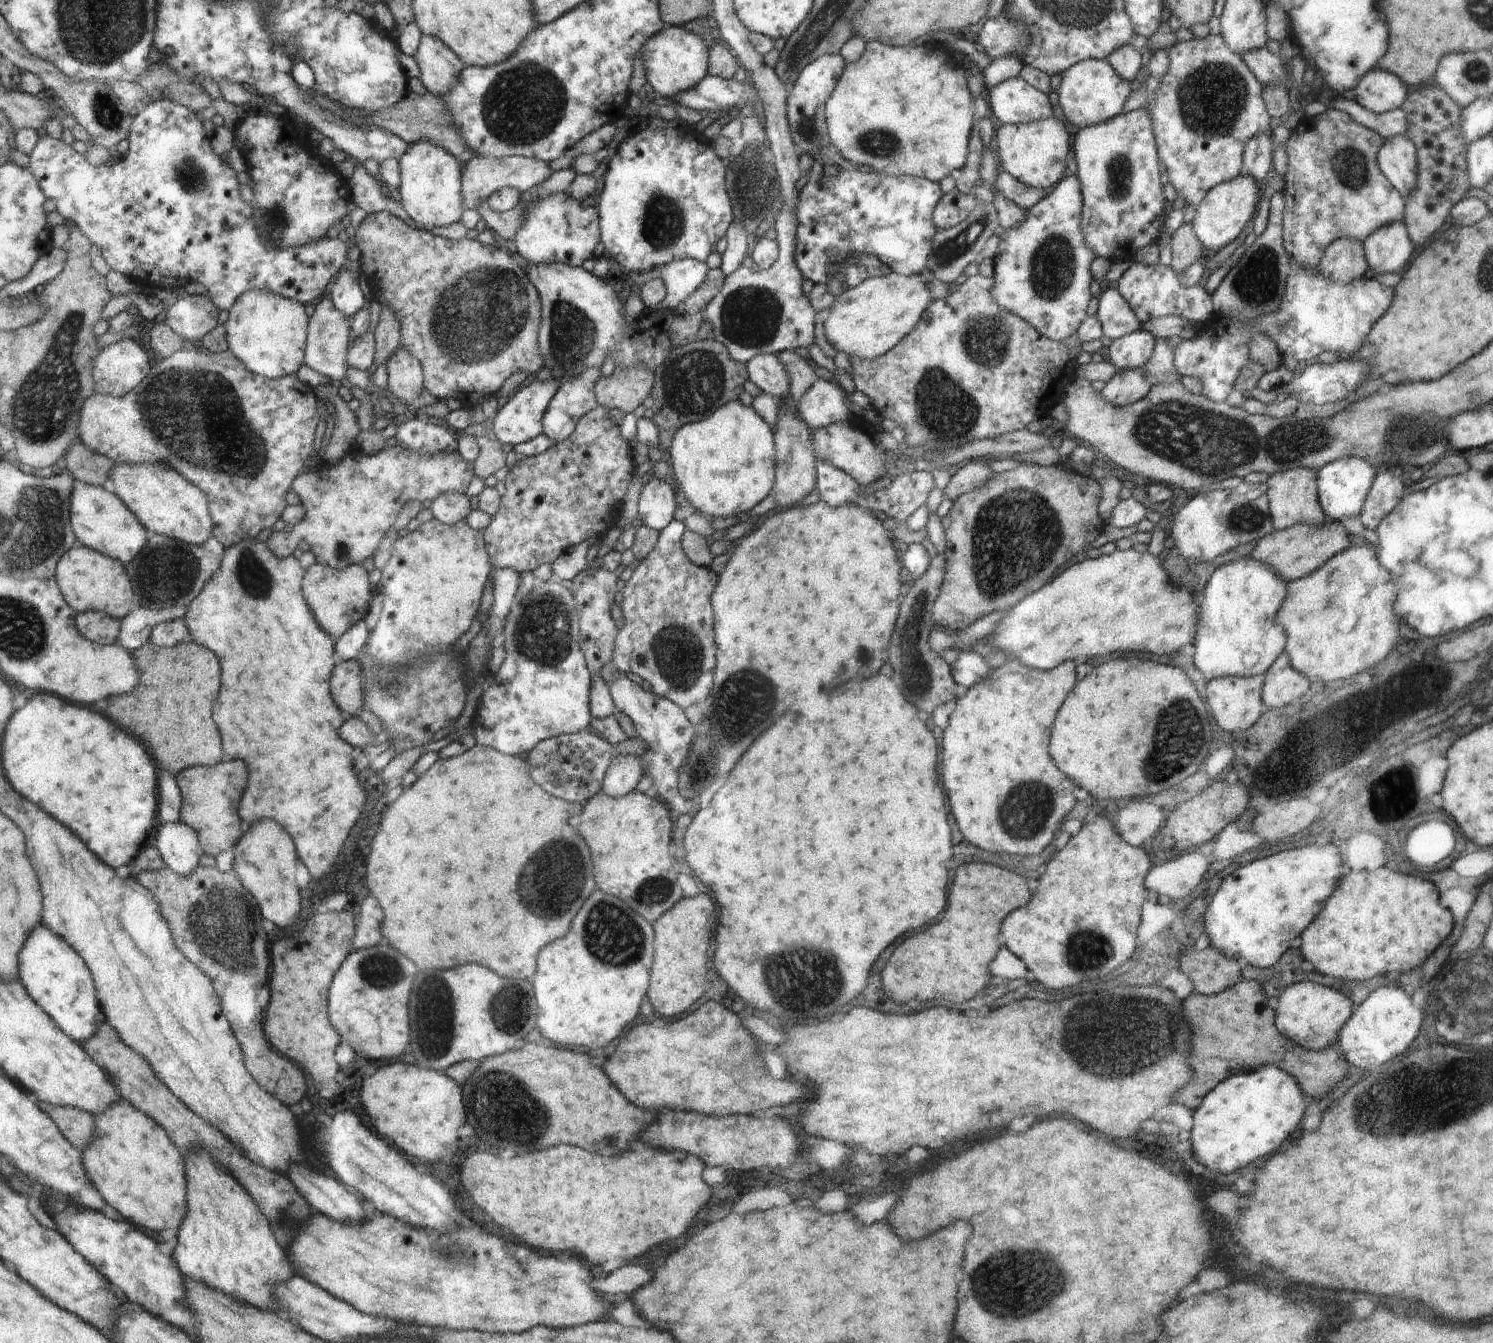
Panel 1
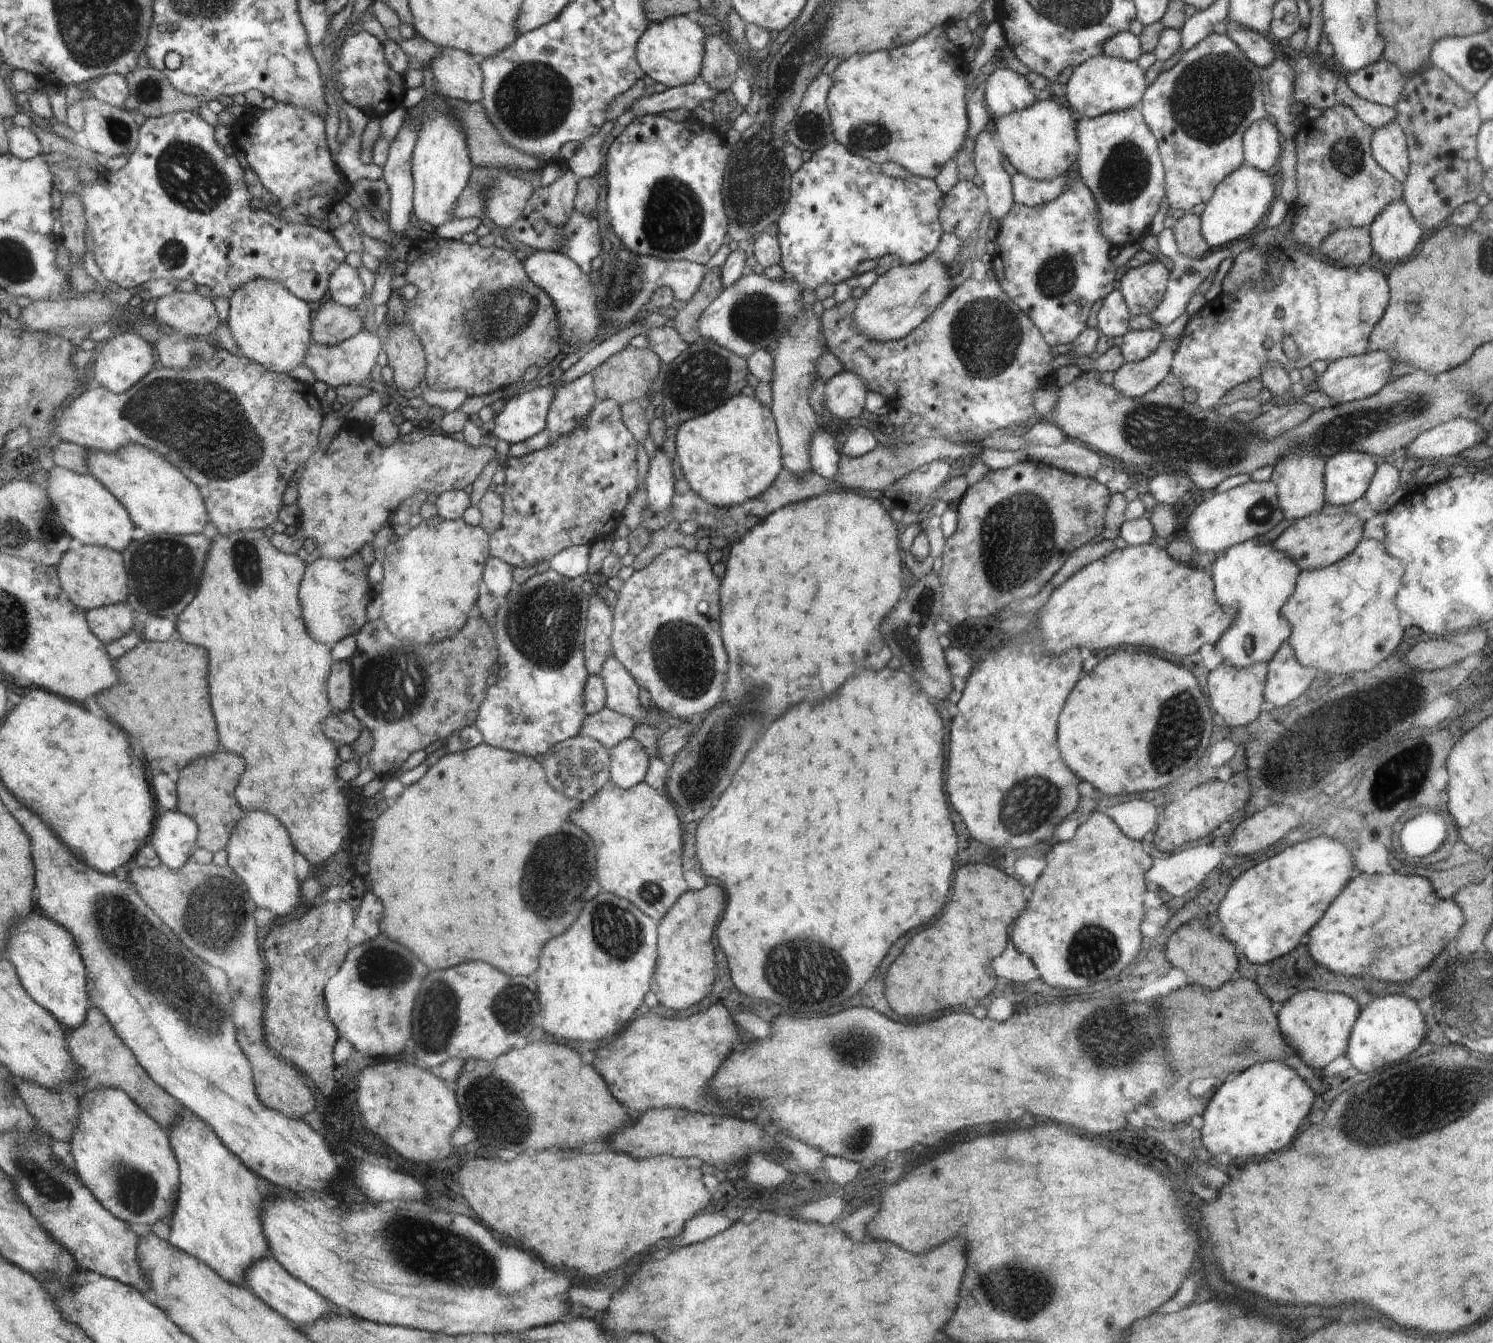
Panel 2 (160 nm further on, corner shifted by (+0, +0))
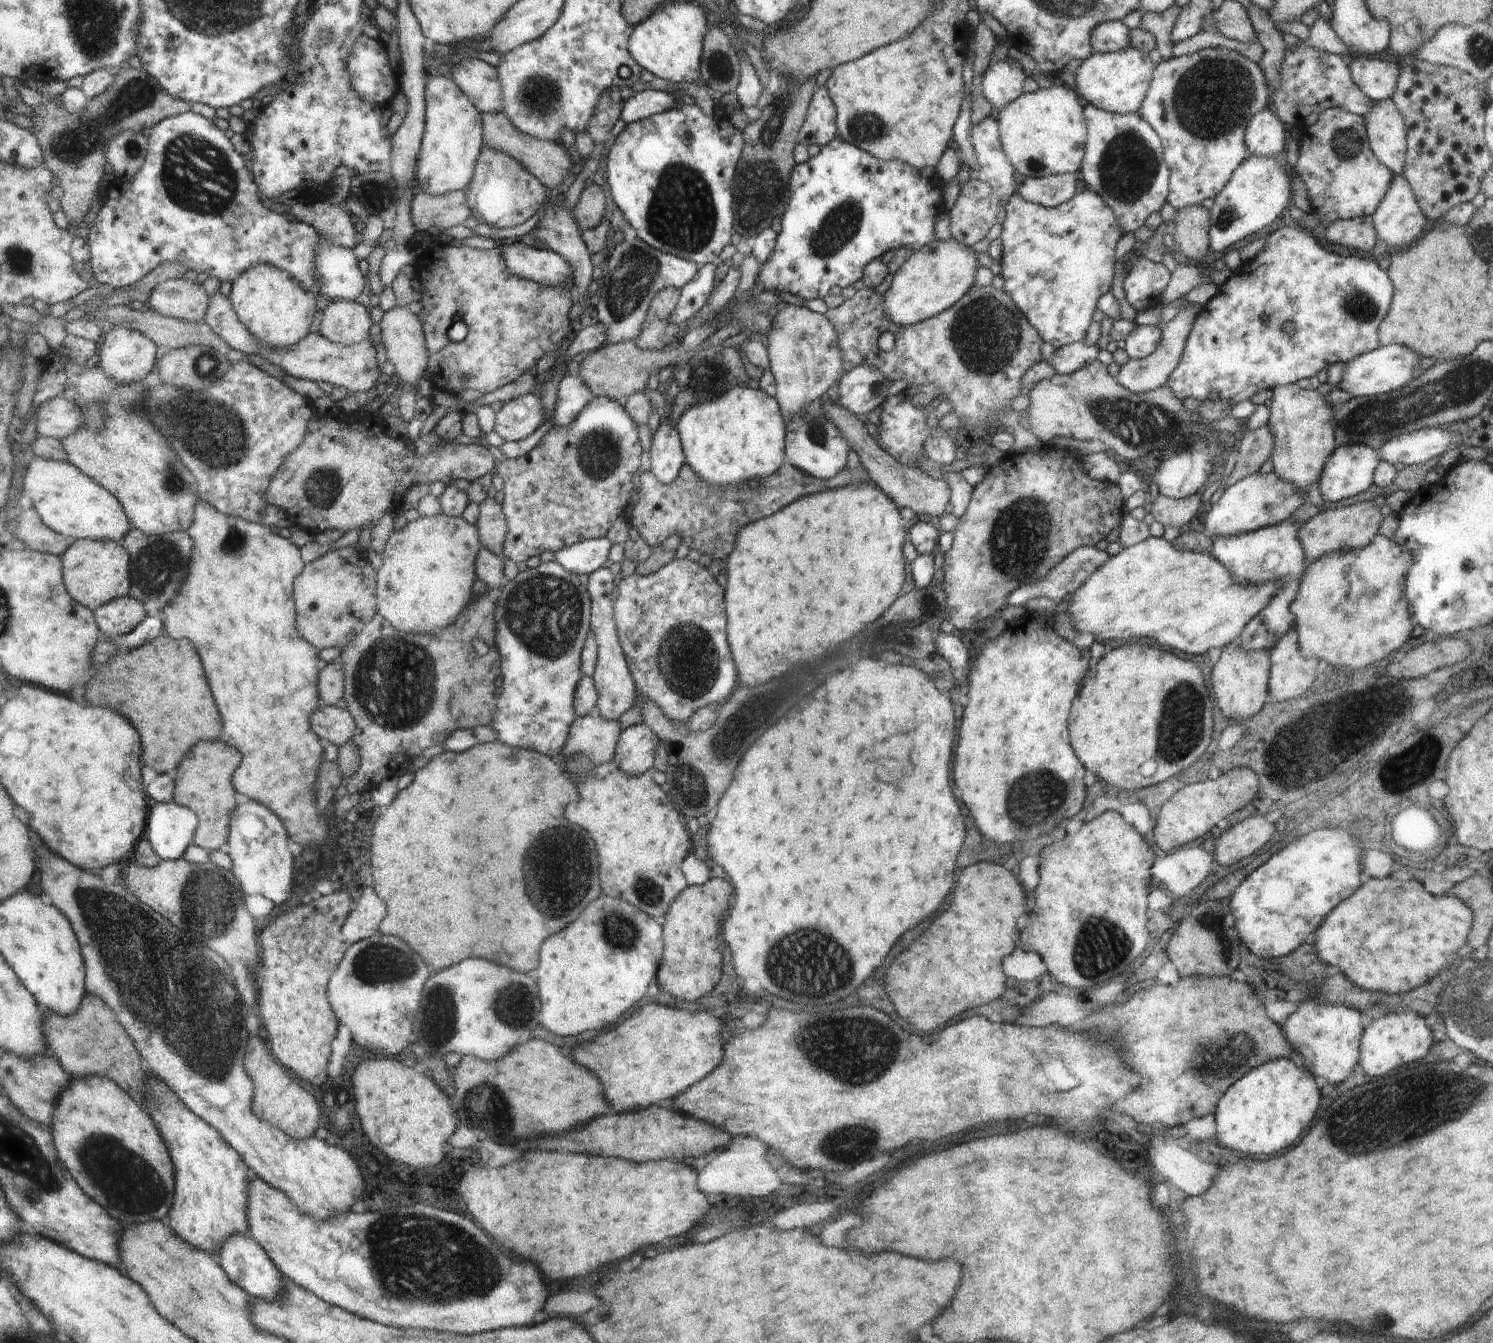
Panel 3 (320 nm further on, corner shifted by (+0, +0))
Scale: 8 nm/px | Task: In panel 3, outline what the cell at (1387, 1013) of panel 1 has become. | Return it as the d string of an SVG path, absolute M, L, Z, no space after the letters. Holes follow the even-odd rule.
M1391 1012L1377 1019L1366 1019L1359 1046L1359 1072L1364 1070L1368 1076L1384 1076L1402 1064L1412 1064L1430 1054L1432 1042L1432 1031L1418 1013Z

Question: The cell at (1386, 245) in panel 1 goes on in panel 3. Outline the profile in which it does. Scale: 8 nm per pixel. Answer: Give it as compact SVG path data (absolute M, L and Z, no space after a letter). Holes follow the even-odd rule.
M1395 175L1392 179L1390 188L1374 211L1373 225L1377 238L1386 242L1390 252L1408 248L1422 236L1426 226L1426 216L1420 210L1412 187L1403 175Z

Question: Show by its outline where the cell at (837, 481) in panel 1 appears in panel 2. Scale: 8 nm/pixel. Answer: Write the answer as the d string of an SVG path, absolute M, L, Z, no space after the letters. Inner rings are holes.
M821 424L812 434L810 442L812 472L825 479L837 478L841 455L836 449L836 438L826 431L824 424Z

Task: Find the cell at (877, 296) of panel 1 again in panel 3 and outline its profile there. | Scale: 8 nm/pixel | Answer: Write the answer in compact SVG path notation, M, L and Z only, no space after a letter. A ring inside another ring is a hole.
M956 239L934 240L912 253L894 274L890 288L883 295L885 315L895 325L908 327L931 316L940 315L956 304L974 285L977 248L960 244Z

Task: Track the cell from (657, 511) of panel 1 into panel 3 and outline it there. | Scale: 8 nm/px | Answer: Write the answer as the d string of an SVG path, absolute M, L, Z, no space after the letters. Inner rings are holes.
M662 418L653 432L650 451L652 474L663 483L672 483L678 470L686 466L684 453L678 438L677 424L670 418Z

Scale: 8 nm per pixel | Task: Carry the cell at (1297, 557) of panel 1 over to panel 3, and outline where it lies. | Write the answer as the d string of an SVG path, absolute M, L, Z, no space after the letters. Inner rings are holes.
M1369 500L1340 506L1340 508L1324 509L1299 528L1298 536L1304 549L1306 562L1328 555L1329 552L1340 550L1346 552L1364 548L1378 534L1386 513L1390 511L1387 505L1378 507Z

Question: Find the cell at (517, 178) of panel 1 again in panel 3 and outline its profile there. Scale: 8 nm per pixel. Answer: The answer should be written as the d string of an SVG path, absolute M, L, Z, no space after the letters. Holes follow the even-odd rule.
M418 188L409 204L409 213L416 234L422 232L428 234L432 228L443 231L463 224L464 220L471 215L471 210L467 207L464 190L449 192L446 195L431 195Z

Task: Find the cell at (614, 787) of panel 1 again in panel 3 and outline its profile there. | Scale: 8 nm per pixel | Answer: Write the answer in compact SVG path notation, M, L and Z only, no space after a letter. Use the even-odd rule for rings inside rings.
M639 723L624 729L617 740L613 761L629 775L642 775L656 762L656 748L660 742L655 733L647 724Z

